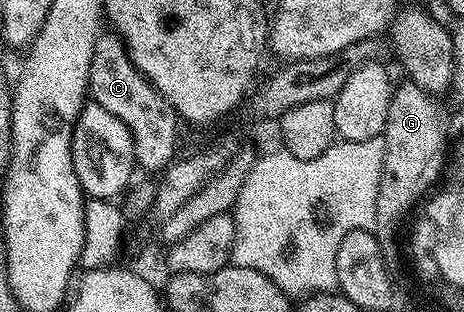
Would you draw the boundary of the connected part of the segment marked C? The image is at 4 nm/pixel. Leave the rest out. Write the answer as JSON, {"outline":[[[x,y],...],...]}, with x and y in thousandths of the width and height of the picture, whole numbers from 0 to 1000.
{"outline":[[[244,112],[211,119],[192,231],[190,308],[198,333],[224,343],[248,369],[282,420],[291,471],[291,519],[321,554],[345,558],[364,538],[381,478],[381,401],[377,353],[351,317],[351,304],[291,215],[269,167],[269,147]]]}

